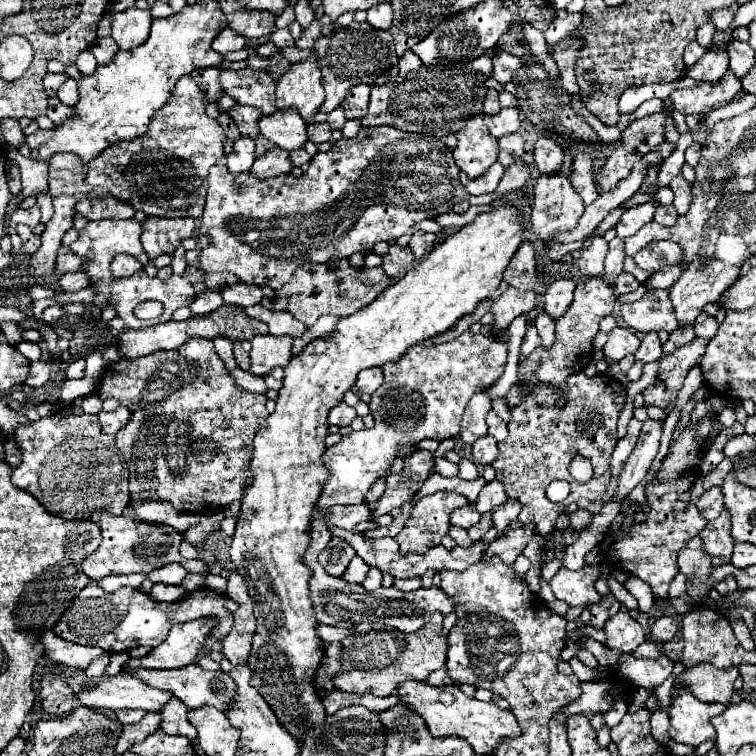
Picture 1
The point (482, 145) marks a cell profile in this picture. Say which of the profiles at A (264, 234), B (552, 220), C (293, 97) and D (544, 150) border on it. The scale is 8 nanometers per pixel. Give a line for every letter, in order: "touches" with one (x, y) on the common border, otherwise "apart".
A: touches (454, 160)
B: apart
C: apart
D: apart

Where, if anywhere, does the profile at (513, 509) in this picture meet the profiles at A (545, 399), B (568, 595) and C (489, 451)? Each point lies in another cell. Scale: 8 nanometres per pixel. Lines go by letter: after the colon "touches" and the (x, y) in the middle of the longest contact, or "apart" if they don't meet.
A: touches (519, 504)
B: apart
C: apart

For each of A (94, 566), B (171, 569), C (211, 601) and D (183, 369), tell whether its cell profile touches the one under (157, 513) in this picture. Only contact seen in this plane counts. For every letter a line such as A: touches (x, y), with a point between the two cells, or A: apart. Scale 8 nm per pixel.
A: touches (158, 523)
B: apart
C: apart
D: touches (167, 502)

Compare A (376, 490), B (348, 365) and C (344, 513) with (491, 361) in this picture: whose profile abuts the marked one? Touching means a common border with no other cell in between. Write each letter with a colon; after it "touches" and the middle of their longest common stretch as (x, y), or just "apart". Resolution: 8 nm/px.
A: touches (371, 486)
B: touches (328, 475)
C: touches (346, 505)

